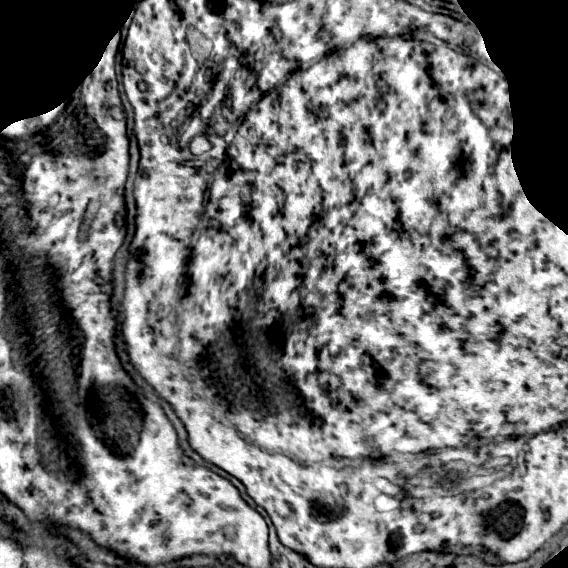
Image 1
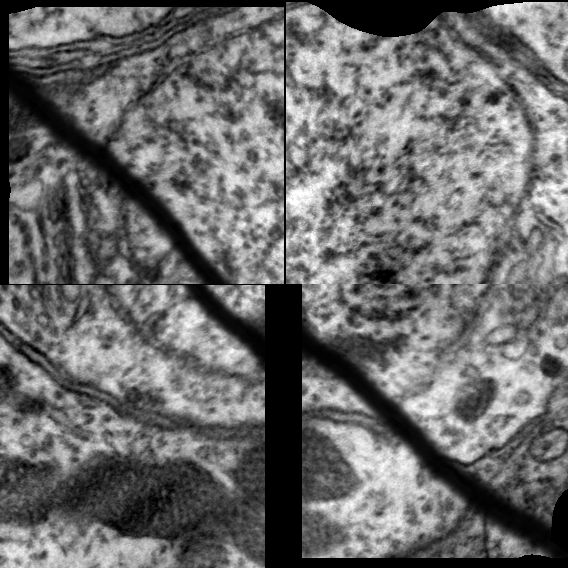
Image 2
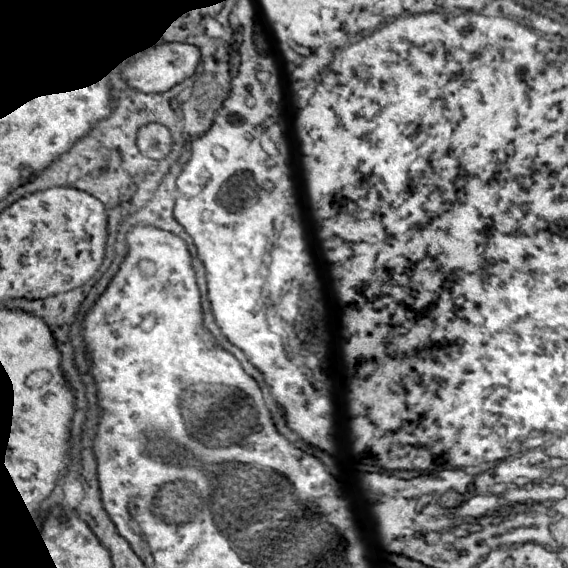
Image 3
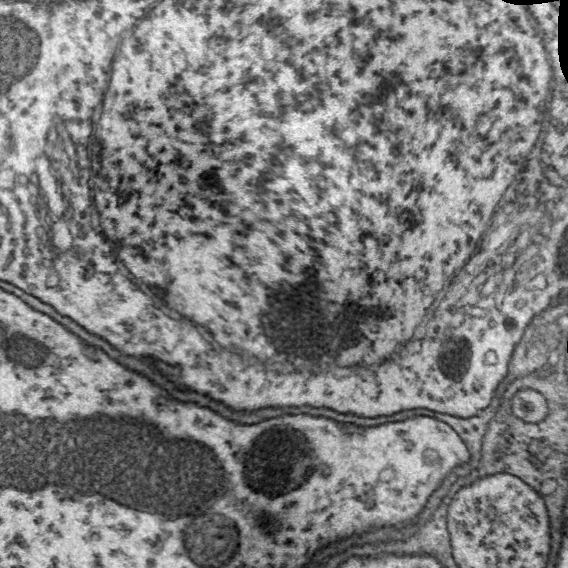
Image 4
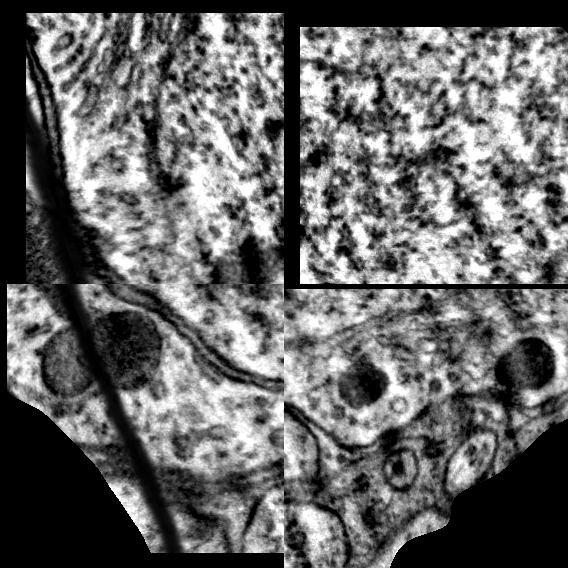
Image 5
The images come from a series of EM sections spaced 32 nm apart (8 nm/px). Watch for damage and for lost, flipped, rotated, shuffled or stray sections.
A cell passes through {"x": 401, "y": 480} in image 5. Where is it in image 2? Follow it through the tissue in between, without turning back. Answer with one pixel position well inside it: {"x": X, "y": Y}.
{"x": 551, "y": 445}

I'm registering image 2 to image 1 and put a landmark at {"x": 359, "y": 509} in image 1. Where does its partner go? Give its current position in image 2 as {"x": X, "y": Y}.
{"x": 500, "y": 373}

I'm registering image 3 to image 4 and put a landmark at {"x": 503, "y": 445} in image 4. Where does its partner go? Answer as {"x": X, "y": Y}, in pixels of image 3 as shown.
{"x": 131, "y": 191}

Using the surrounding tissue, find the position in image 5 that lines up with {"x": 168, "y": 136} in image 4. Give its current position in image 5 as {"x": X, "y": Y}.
{"x": 256, "y": 61}

